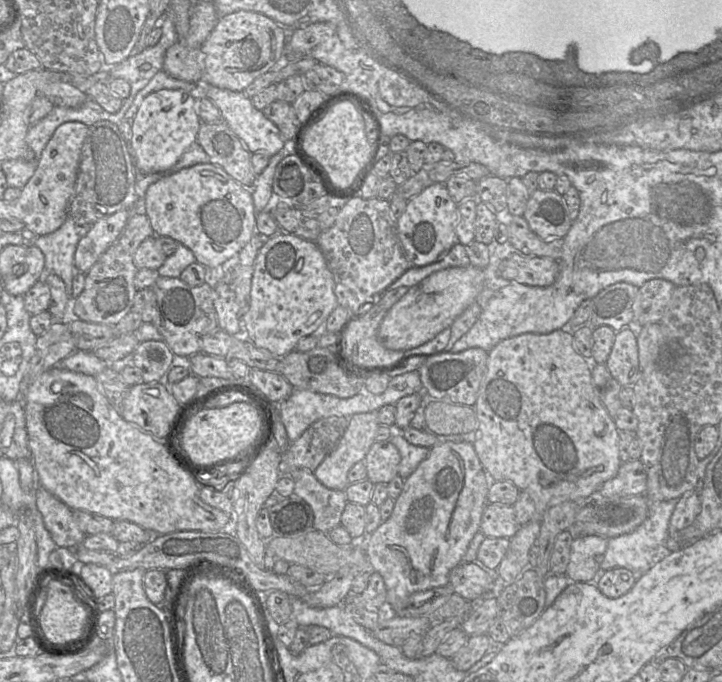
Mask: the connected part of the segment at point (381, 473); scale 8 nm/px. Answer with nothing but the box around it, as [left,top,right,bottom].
[364,440,400,484]

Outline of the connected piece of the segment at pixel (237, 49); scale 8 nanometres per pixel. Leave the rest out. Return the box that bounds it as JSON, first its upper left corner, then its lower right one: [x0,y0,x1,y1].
[201,11,289,92]

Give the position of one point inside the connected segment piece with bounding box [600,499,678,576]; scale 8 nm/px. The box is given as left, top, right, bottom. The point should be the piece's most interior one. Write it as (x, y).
(638, 551)

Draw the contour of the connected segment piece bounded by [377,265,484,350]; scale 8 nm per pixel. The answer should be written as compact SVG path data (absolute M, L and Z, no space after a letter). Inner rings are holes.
M468 265L466 267L450 267L450 268L432 273L431 275L423 279L417 285L409 288L408 292L398 302L396 302L391 307L391 309L386 313L386 315L384 316L378 328L378 332L377 332L378 342L389 350L409 350L409 349L424 345L425 343L427 343L428 341L436 337L444 329L450 328L452 323L455 321L455 319L458 316L460 316L473 302L475 302L476 297L478 296L479 292L483 288L483 281L484 281L484 269L480 269L472 265Z

